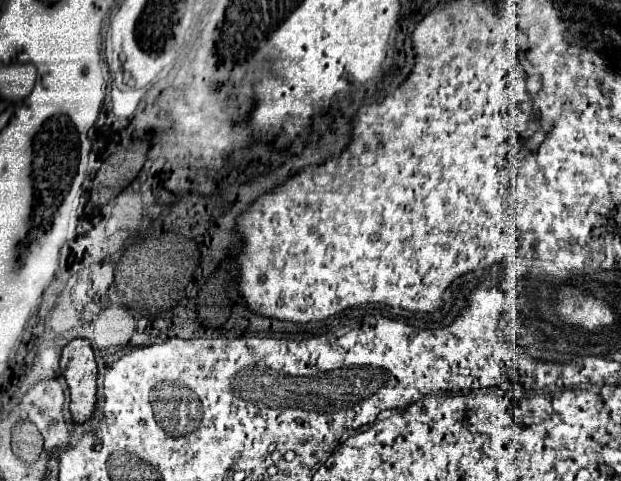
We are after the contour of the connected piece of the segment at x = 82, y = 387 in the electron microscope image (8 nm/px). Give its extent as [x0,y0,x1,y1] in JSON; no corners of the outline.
[60,339,98,423]

